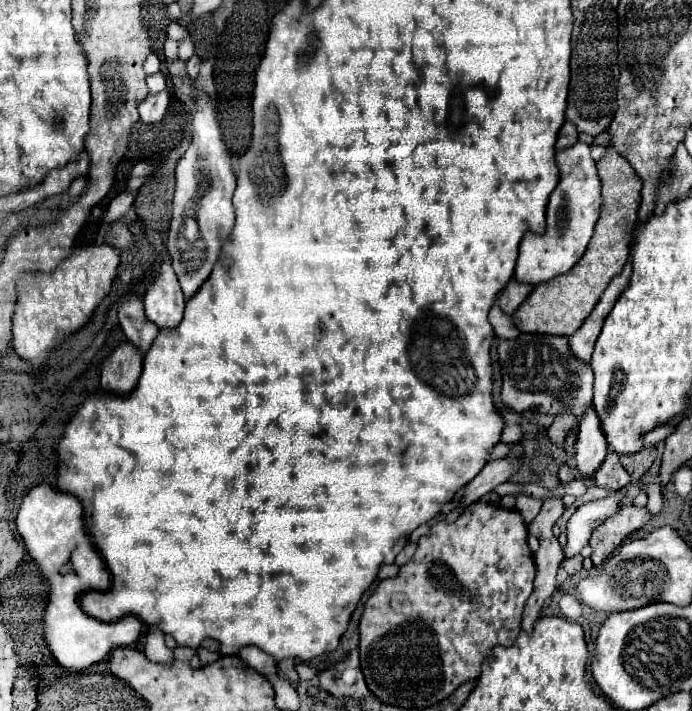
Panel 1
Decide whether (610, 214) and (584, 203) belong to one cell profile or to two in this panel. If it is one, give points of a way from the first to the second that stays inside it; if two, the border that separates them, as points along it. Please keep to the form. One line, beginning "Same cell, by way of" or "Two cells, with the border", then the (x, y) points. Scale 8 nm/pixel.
Two cells, with the border (555, 277), (567, 274), (580, 261), (592, 239), (602, 205), (601, 180), (598, 176), (596, 162)

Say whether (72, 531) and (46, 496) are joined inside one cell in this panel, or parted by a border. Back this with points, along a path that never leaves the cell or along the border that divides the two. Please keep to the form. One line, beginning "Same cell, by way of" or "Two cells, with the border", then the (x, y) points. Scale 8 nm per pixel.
Same cell, by way of (68, 510)

